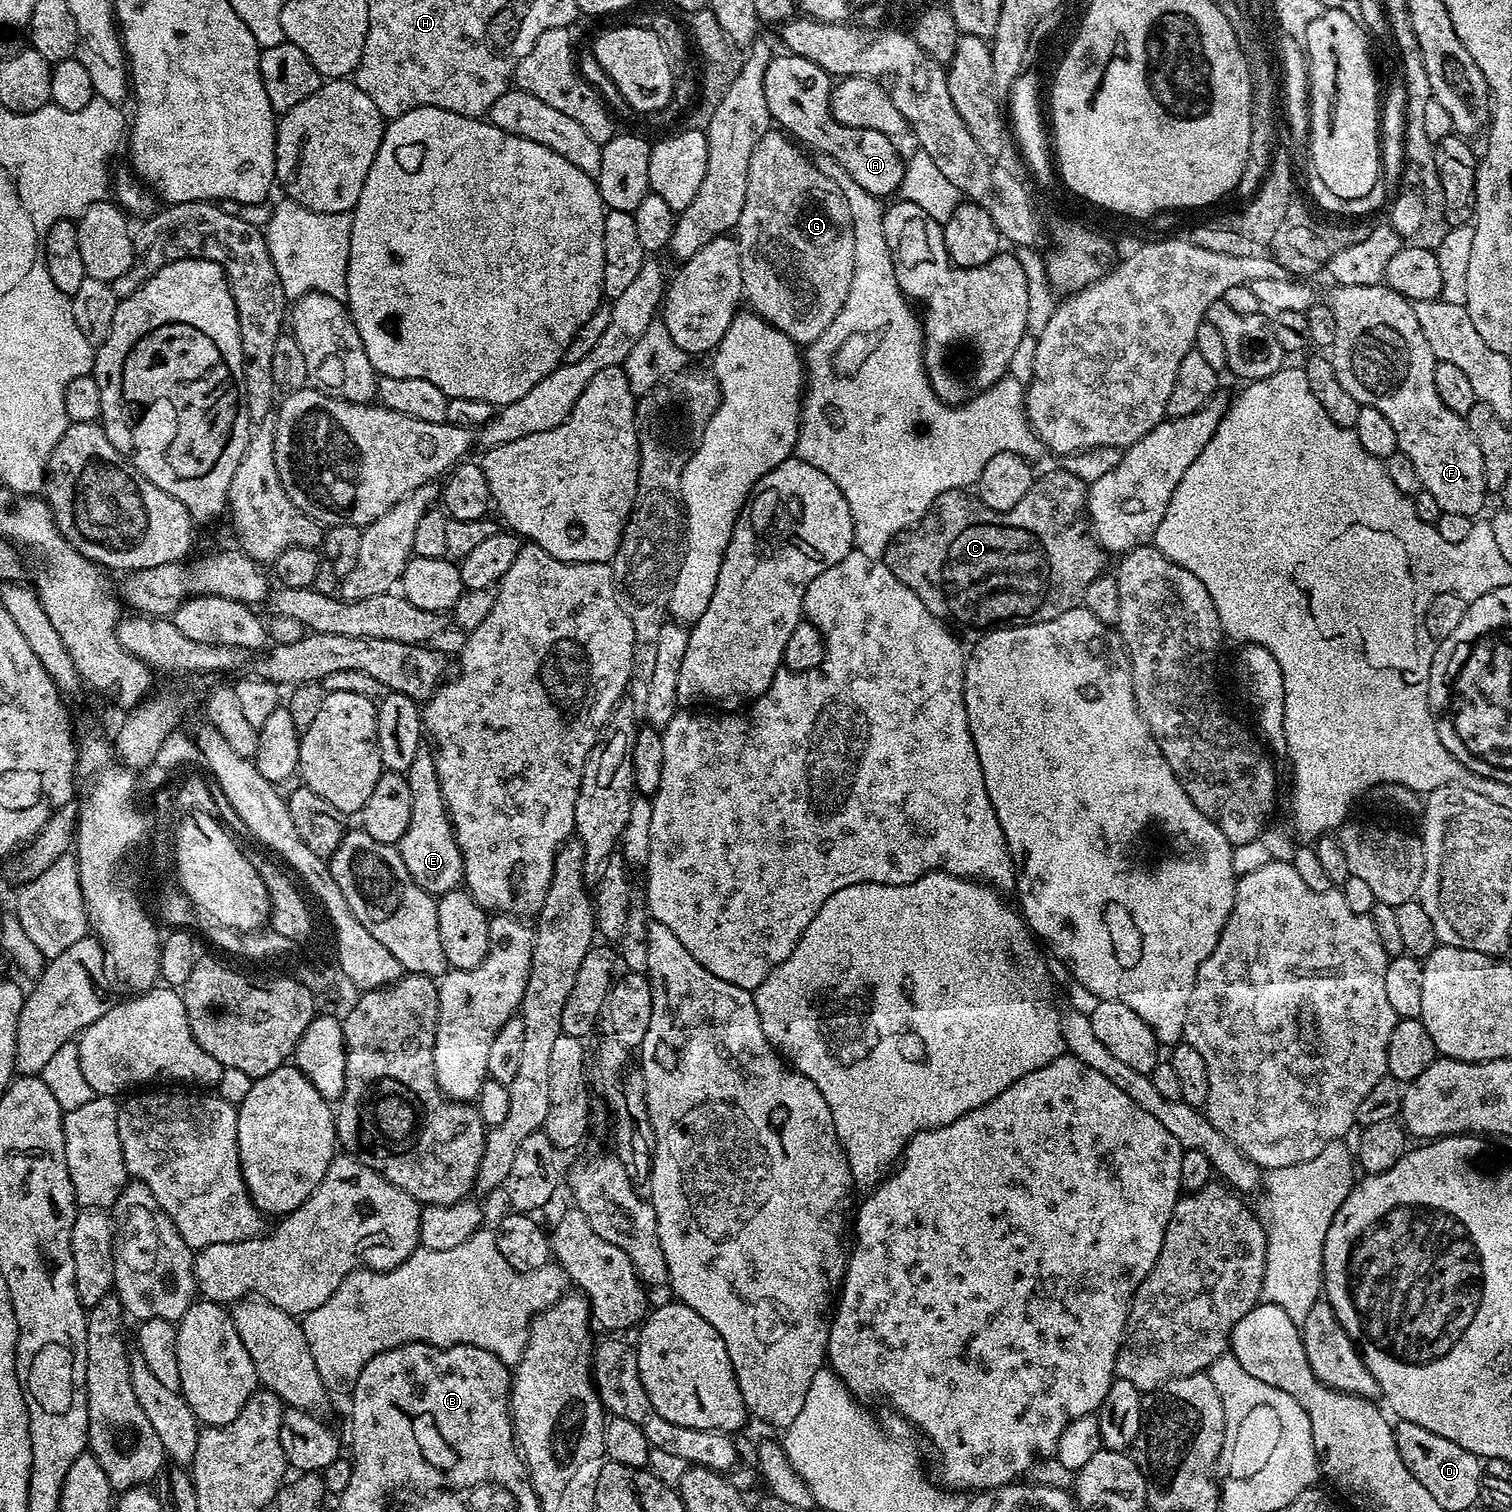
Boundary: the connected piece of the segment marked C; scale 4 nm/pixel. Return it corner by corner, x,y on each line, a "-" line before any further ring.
1065,470
1048,472
1041,480
1040,477
1033,479
1030,490
1026,490
1022,502
1018,502
1018,506
1014,506
1008,512
990,510
990,506
986,506
973,493
972,496
970,493
971,491
968,490
951,488
946,494
938,494
936,501
928,507
928,513
917,524
900,532
892,539
882,557
883,563
892,571
892,575
902,581
920,599
922,606
926,606
926,610
930,610
930,614
937,620
953,629
961,628
964,632
976,632
975,634
990,632
993,628
1017,628
1027,624
1050,622
1050,618
1058,618
1058,614
1066,614
1066,610
1077,607
1083,601
1086,586
1090,586
1090,582
1105,571
1106,553
1092,535
1088,519
1088,484

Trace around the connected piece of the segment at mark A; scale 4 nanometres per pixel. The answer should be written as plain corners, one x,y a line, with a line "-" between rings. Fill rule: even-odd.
773,55
764,75
766,106
773,121
801,145
817,148
817,153
834,158
834,162
838,162
838,166
842,166
842,170
846,170
846,174
850,174
850,178
854,178
854,182
871,196
885,198
891,192
899,193
906,160
896,149
897,141
878,130
848,128
839,124
831,114
827,99
822,98
816,104
816,88
831,89
833,77
822,70
822,66
806,58
783,55

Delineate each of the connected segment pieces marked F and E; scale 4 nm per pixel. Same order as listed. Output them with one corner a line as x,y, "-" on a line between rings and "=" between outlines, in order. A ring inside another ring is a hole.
1385,283
1374,286
1336,286
1333,289
1326,296
1326,302
1330,310
1334,310
1334,342
1330,359
1334,374
1338,374
1338,382
1342,382
1342,387
1360,405
1386,414
1390,426
1394,426
1399,451
1405,452
1410,462
1414,462
1421,489
1434,494
1441,512
1479,517
1486,497
1482,450
1478,450
1478,442
1474,442
1474,434
1470,434
1467,419
1454,414
1454,410
1443,404
1442,398
1438,398
1438,390
1434,390
1437,358
1434,350
1430,350
1430,342
1426,342
1422,326
1418,326
1413,301
1390,290
=
421,750
410,762
410,770
406,773
410,786
410,798
412,809
410,810
410,826
400,839
398,851
406,870
412,881
422,890
432,893
433,897
439,898
445,892
455,892
461,887
464,875
464,863
456,846
455,833
452,824
448,821
448,811
444,806
444,799
440,790
440,783
436,774
436,757
431,751

